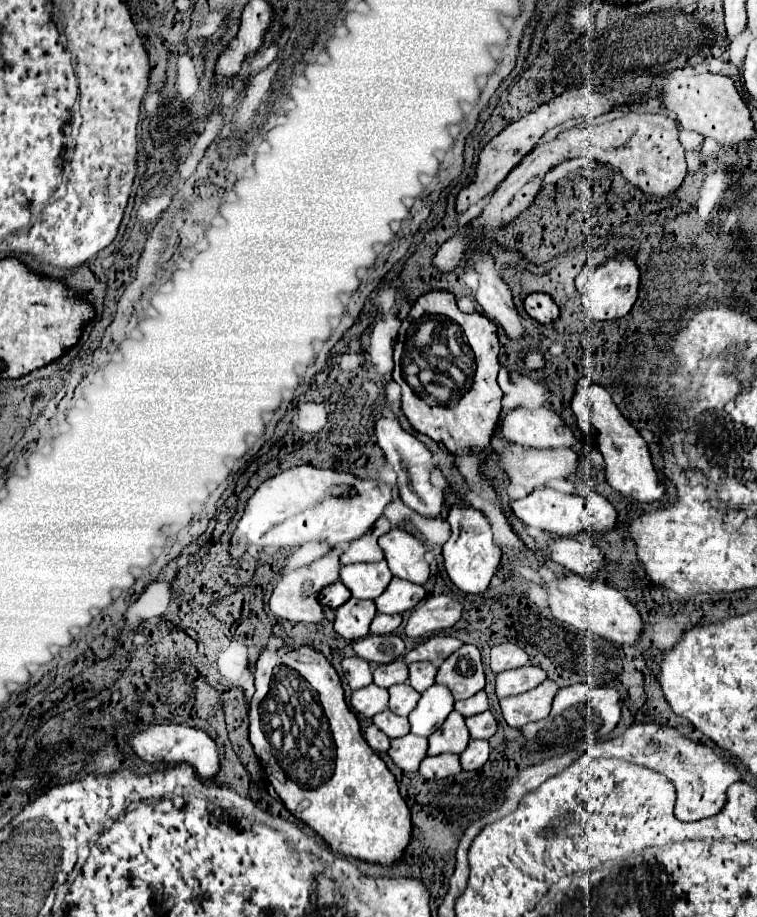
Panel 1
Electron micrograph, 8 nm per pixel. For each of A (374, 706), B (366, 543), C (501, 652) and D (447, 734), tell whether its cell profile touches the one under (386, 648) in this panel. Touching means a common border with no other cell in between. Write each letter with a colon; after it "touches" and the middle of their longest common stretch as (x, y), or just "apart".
A: apart
B: apart
C: apart
D: apart

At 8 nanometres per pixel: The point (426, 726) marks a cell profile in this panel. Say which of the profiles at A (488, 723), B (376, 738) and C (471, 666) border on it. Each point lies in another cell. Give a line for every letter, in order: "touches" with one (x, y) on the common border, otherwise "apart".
A: apart
B: apart
C: touches (447, 688)

